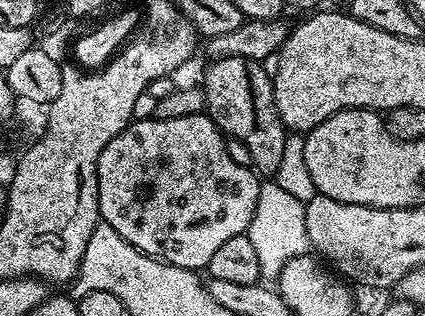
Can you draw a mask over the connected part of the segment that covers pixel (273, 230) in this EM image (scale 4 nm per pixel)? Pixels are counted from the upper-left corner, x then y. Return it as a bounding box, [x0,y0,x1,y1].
[247,180,311,280]

